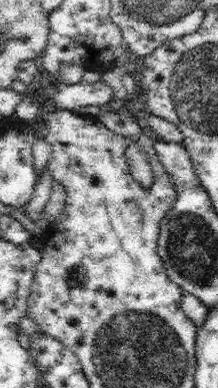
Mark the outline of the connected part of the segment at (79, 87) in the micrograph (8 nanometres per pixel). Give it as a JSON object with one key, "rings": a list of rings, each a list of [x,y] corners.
{"rings":[[[99,80],[93,84],[80,82],[74,85],[65,84],[58,81],[53,100],[55,106],[61,109],[77,112],[79,107],[98,106],[110,102],[114,96],[111,87]]]}

